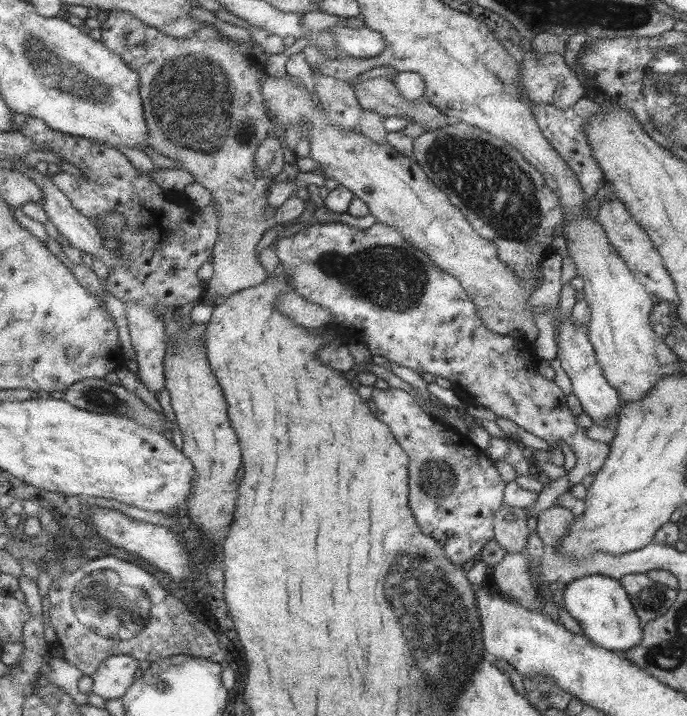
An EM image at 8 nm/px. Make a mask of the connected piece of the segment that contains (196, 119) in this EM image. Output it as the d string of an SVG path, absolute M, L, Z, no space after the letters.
M110 11L107 20L100 24L100 41L104 43L106 47L113 54L120 55L120 58L134 71L137 71L137 86L139 86L142 110L144 110L145 127L147 127L147 146L152 148L155 152L167 156L167 158L172 158L173 160L178 160L181 163L181 169L187 170L193 177L193 184L200 184L203 188L210 192L211 201L217 203L219 207L219 214L217 214L217 231L219 231L219 236L217 236L217 242L212 248L212 270L213 274L211 278L204 283L204 294L202 301L204 303L209 303L211 305L216 304L215 298L226 299L230 294L236 293L237 291L248 289L251 286L255 286L265 280L266 273L261 263L259 263L257 257L255 257L255 246L261 238L261 235L265 230L268 230L274 226L274 221L272 220L273 211L271 207L267 204L267 198L265 198L265 192L269 187L271 187L271 181L269 178L257 177L253 173L253 156L255 150L261 142L267 138L267 136L274 135L277 140L279 140L281 154L283 156L283 167L279 176L281 180L295 182L295 176L297 176L298 170L293 168L293 162L291 158L296 157L295 154L288 148L283 139L283 128L281 126L275 126L275 120L269 119L267 114L267 107L265 107L265 100L261 94L261 74L253 68L253 64L249 59L245 59L245 56L239 52L241 47L234 46L225 42L225 36L218 40L215 35L215 26L203 26L199 30L195 30L191 36L187 38L173 38L169 35L163 34L158 31L156 27L149 26L148 23L143 23L140 19L135 18L132 14L126 13L125 11Z

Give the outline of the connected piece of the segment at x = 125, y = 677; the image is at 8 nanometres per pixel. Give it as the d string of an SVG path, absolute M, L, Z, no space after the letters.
M127 654L108 656L101 661L96 672L90 675L93 679L91 692L103 698L121 698L135 680L138 660Z

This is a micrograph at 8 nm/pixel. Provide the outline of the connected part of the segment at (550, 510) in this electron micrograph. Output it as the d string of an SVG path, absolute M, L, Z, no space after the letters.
M552 504L536 516L536 535L545 547L553 547L567 533L574 514L566 508Z

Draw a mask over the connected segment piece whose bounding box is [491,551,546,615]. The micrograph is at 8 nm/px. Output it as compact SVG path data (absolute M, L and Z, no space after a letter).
M506 553L506 555L493 566L491 576L497 584L499 595L519 603L525 609L537 609L545 615L545 601L534 590L535 584L529 577L529 558L519 553Z

